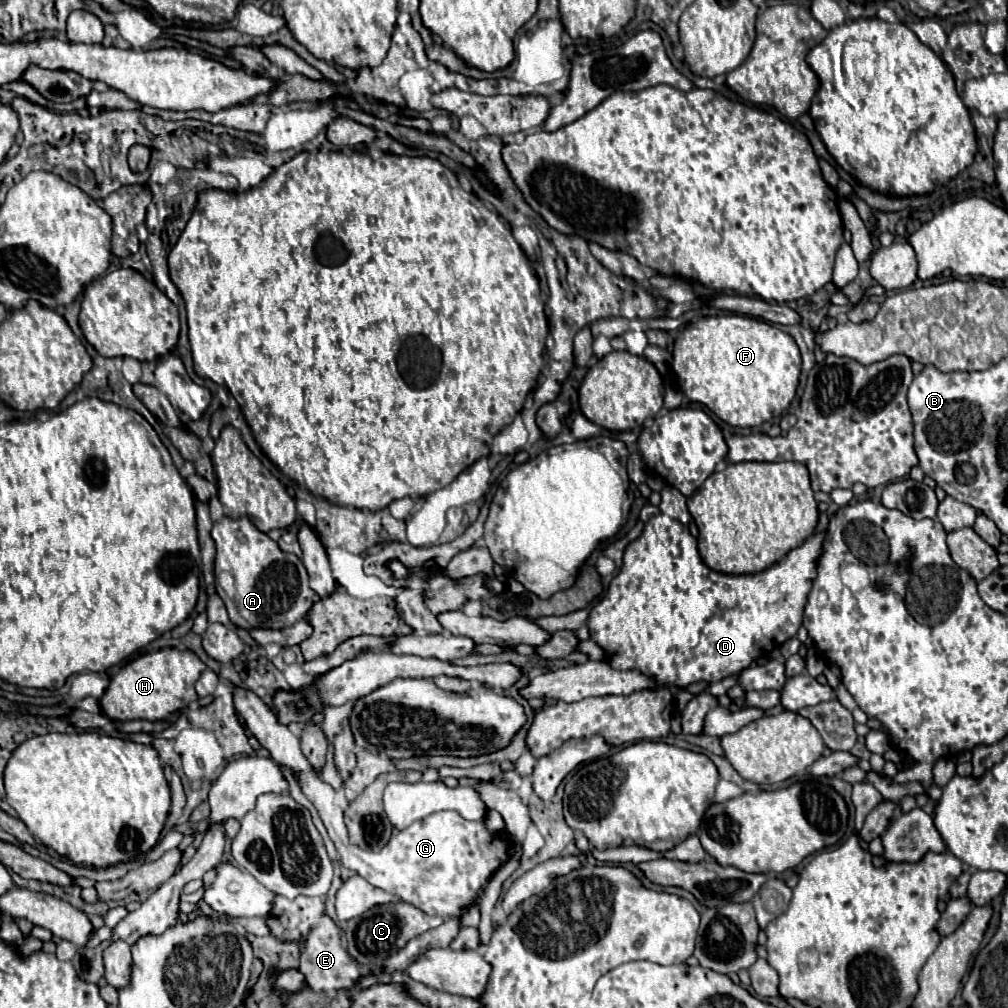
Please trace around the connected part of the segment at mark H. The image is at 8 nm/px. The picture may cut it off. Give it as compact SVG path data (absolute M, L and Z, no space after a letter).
M167 647L154 653L143 653L123 665L121 671L111 679L105 695L101 697L101 711L113 721L167 721L177 709L197 701L193 685L203 669L205 665L193 651Z

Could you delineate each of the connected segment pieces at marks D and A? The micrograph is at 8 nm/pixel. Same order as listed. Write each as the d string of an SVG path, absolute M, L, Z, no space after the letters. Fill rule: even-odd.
M659 513L643 528L644 523L638 521L630 532L616 540L625 543L621 555L623 567L609 583L607 595L593 609L592 605L588 606L587 627L591 641L603 649L605 659L613 669L641 671L663 687L687 687L697 681L717 683L725 677L737 675L761 655L771 653L797 635L803 621L807 593L815 579L815 561L821 553L823 533L809 537L801 547L793 549L787 557L761 573L725 575L715 573L703 563L697 551L697 539L677 519Z
M247 517L223 519L211 530L216 555L214 574L216 593L224 602L233 625L251 629L283 629L295 621L305 619L313 605L313 589L309 587L307 571L301 559L293 553L285 553L263 531L259 531ZM299 575L299 583L297 583ZM299 591L299 593L297 593Z

